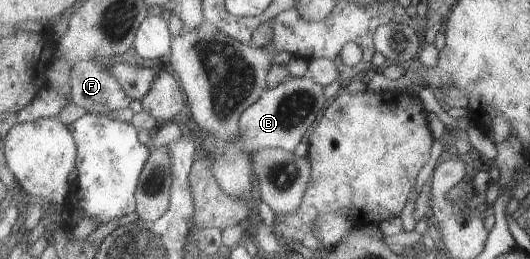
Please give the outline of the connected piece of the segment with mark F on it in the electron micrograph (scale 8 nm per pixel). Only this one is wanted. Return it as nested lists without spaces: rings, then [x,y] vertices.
[[[88,60],[74,64],[71,69],[70,99],[75,105],[81,106],[88,113],[107,116],[112,111],[131,106],[132,99],[124,92],[116,77],[111,76],[109,67]]]

